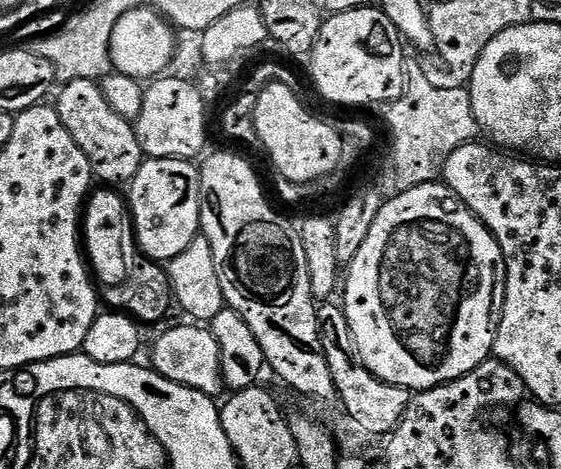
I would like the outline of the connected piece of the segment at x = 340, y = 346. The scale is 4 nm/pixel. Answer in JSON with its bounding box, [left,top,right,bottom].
[318,304,412,435]

